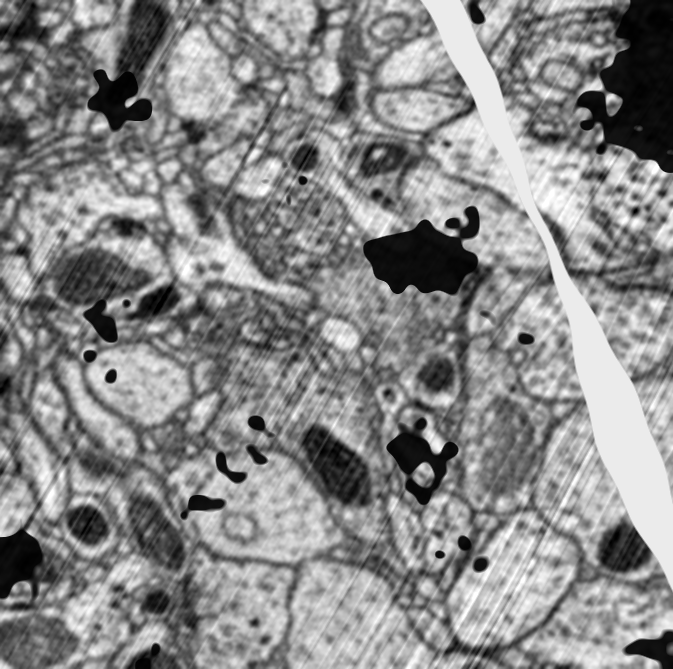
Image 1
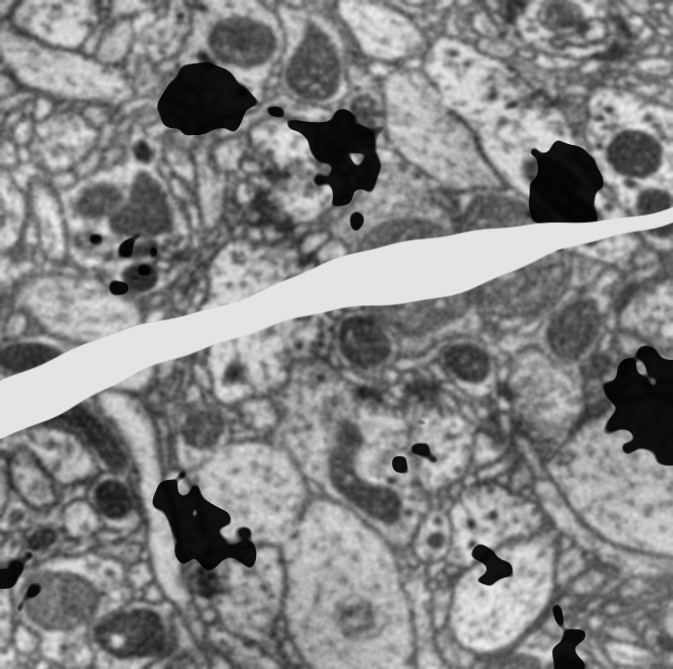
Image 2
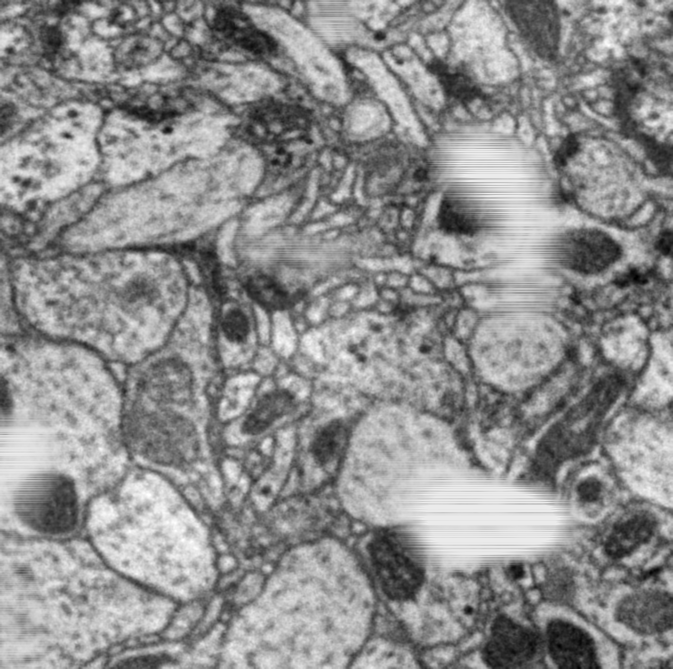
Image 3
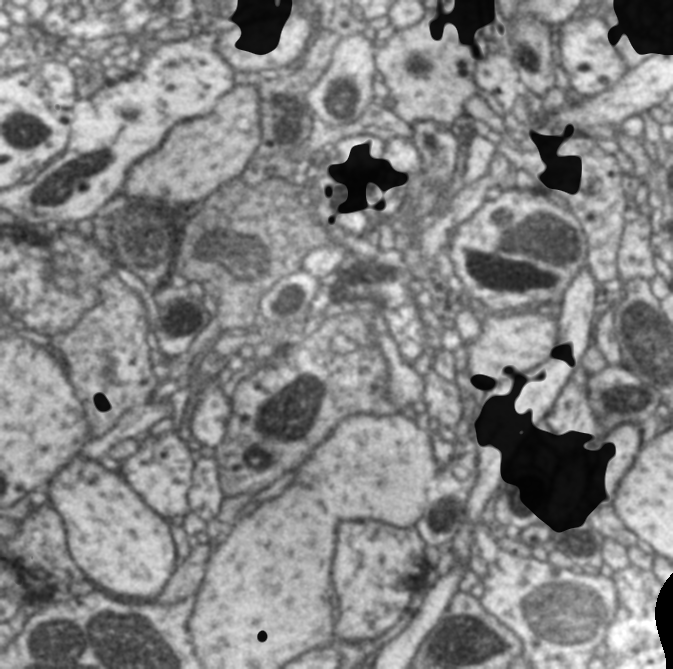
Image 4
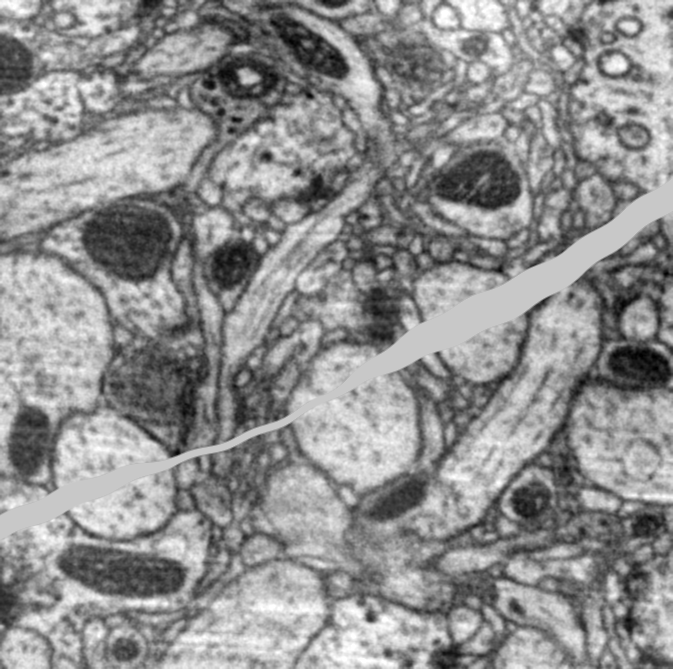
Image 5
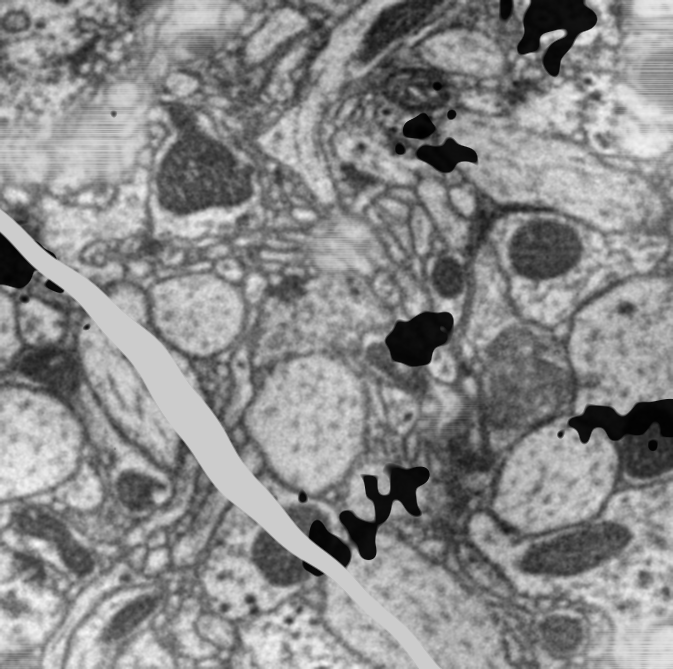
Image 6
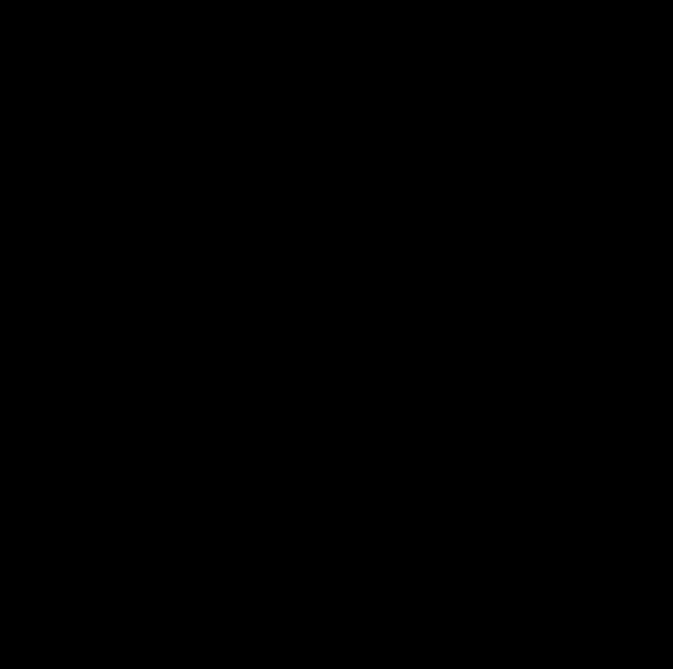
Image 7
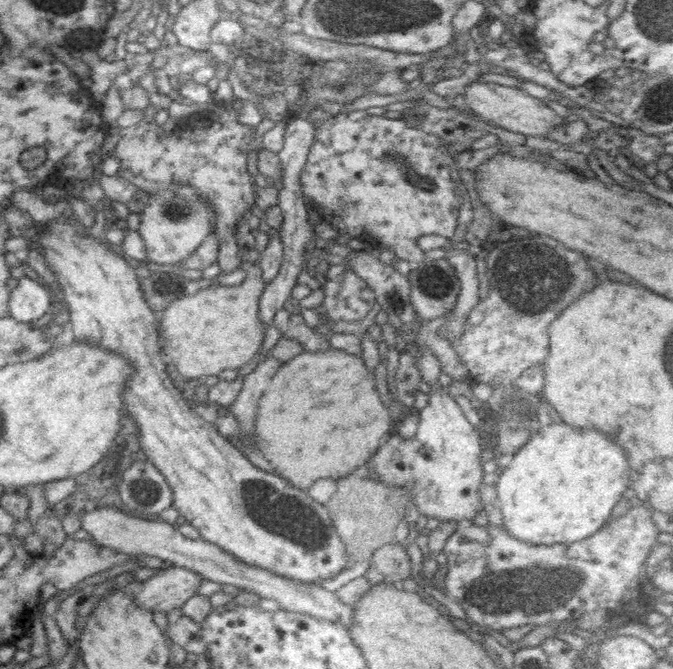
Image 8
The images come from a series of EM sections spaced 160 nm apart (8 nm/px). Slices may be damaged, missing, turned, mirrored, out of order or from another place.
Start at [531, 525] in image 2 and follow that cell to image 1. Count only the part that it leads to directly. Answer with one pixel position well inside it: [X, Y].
[448, 520]

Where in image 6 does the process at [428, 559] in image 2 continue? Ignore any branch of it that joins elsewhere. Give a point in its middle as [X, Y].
[402, 409]

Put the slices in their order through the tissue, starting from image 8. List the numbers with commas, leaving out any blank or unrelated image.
8, 5, 6, 3, 1, 4, 2

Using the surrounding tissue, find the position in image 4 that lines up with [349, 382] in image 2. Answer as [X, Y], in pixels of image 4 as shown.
[298, 354]

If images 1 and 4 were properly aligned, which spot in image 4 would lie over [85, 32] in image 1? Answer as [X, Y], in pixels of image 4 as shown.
[567, 0]

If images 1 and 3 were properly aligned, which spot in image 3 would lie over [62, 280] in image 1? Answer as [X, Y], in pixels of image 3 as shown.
[617, 250]

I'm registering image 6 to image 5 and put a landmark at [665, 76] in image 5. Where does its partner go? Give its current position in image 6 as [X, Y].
[5, 85]

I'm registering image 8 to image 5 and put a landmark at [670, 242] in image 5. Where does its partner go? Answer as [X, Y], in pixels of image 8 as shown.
[5, 235]

